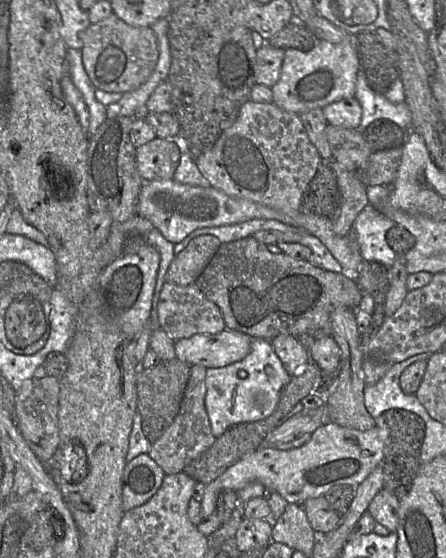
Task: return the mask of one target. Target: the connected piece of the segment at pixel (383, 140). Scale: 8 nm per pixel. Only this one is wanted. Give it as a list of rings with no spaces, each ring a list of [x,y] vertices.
[[[377,119],[362,131],[362,135],[372,151],[379,151],[402,147],[408,132],[411,131],[405,131],[392,120]]]

